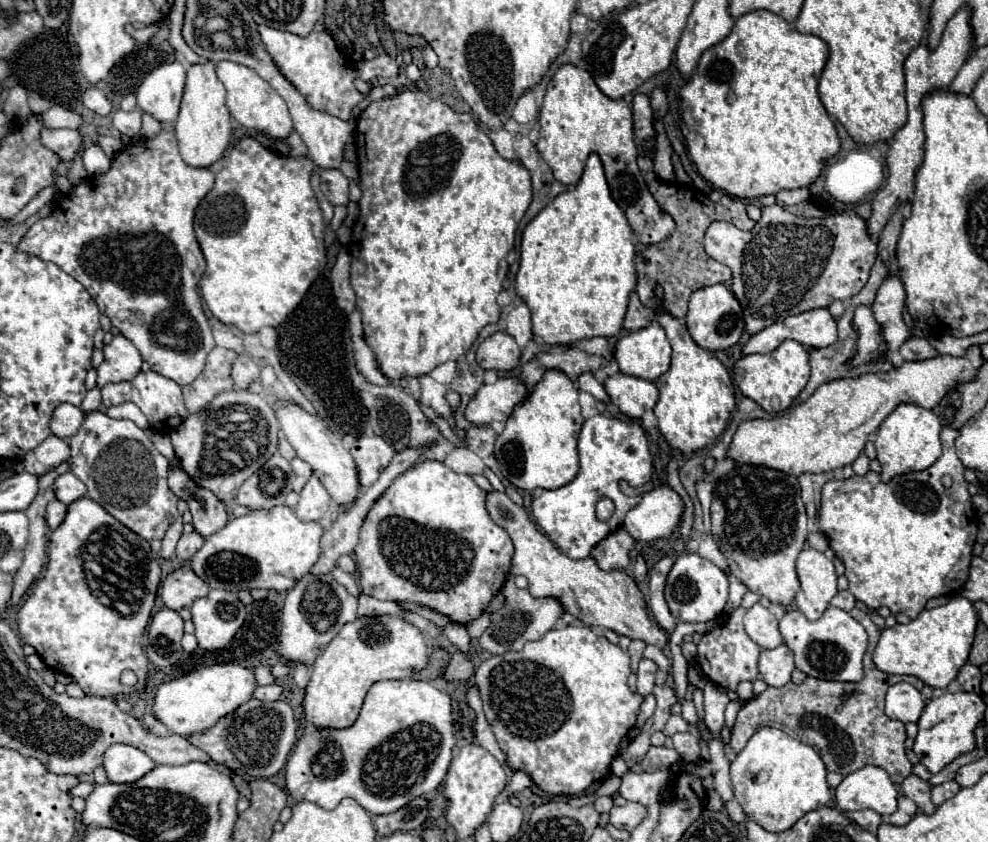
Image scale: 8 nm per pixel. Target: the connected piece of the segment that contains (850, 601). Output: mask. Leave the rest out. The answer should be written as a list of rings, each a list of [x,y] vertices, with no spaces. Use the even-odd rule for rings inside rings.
[[[839,591],[833,599],[831,599],[833,607],[839,607],[843,611],[851,611],[855,607],[855,597],[849,591]]]

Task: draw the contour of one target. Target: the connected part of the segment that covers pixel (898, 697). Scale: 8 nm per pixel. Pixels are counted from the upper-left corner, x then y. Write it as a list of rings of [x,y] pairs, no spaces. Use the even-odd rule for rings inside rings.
[[[897,683],[887,691],[885,715],[903,723],[917,723],[925,709],[925,699],[909,683]]]

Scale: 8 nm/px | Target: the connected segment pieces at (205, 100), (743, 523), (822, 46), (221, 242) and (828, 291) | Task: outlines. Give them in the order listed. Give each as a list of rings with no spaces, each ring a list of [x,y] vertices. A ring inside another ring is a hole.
[[[209,61],[205,65],[191,65],[187,69],[187,85],[179,119],[175,123],[175,135],[179,141],[179,153],[191,167],[211,167],[223,157],[231,139],[231,115],[225,107],[225,87],[217,79],[215,63]]]
[[[735,465],[729,473],[715,481],[711,503],[711,535],[729,563],[729,571],[743,581],[749,591],[781,605],[789,605],[793,601],[799,589],[795,561],[807,541],[807,513],[801,501],[797,477],[761,465]]]
[[[751,11],[751,13],[741,15],[735,21],[733,31],[721,43],[709,47],[701,55],[697,71],[691,75],[691,79],[687,81],[687,85],[679,93],[681,99],[681,132],[689,157],[697,165],[697,171],[709,183],[713,183],[719,191],[723,191],[727,195],[735,195],[739,199],[753,199],[753,197],[763,197],[763,195],[775,195],[775,193],[779,193],[783,189],[799,189],[799,187],[811,185],[819,177],[825,161],[829,157],[833,157],[841,147],[837,129],[835,129],[833,121],[829,119],[829,115],[827,115],[827,111],[825,111],[825,107],[823,107],[823,103],[819,101],[819,95],[817,95],[817,83],[819,83],[821,71],[823,71],[823,67],[827,63],[827,57],[829,57],[829,47],[827,47],[827,43],[823,39],[819,39],[815,35],[799,33],[791,23],[787,23],[783,17],[779,17],[779,15],[771,13],[771,11]]]
[[[243,137],[223,159],[215,187],[195,213],[195,233],[207,261],[199,289],[209,311],[221,323],[235,325],[243,333],[257,333],[265,325],[279,327],[325,269],[325,223],[311,187],[313,171],[315,165],[309,157],[283,157],[265,149],[253,137]]]
[[[769,205],[761,209],[761,219],[751,231],[739,231],[735,225],[719,221],[705,233],[705,251],[711,259],[731,267],[733,293],[741,301],[745,313],[745,331],[759,333],[761,329],[803,311],[829,307],[835,299],[847,301],[855,297],[867,283],[869,271],[877,259],[877,243],[867,231],[867,221],[853,209],[827,219],[805,219],[791,215],[781,205]]]

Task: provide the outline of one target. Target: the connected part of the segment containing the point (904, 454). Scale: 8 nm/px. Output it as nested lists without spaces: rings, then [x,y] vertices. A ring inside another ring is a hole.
[[[901,403],[897,405],[879,425],[875,435],[875,449],[877,449],[877,461],[881,463],[881,481],[887,483],[895,475],[903,475],[909,471],[923,471],[929,465],[933,465],[941,457],[941,419],[923,407]]]

